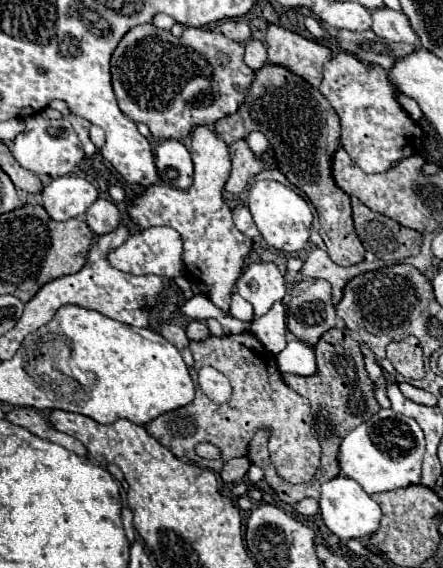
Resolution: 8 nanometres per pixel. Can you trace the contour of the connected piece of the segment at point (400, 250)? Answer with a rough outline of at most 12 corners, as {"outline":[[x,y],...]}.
{"outline":[[351,197],[355,231],[377,259],[397,263],[421,233]]}

